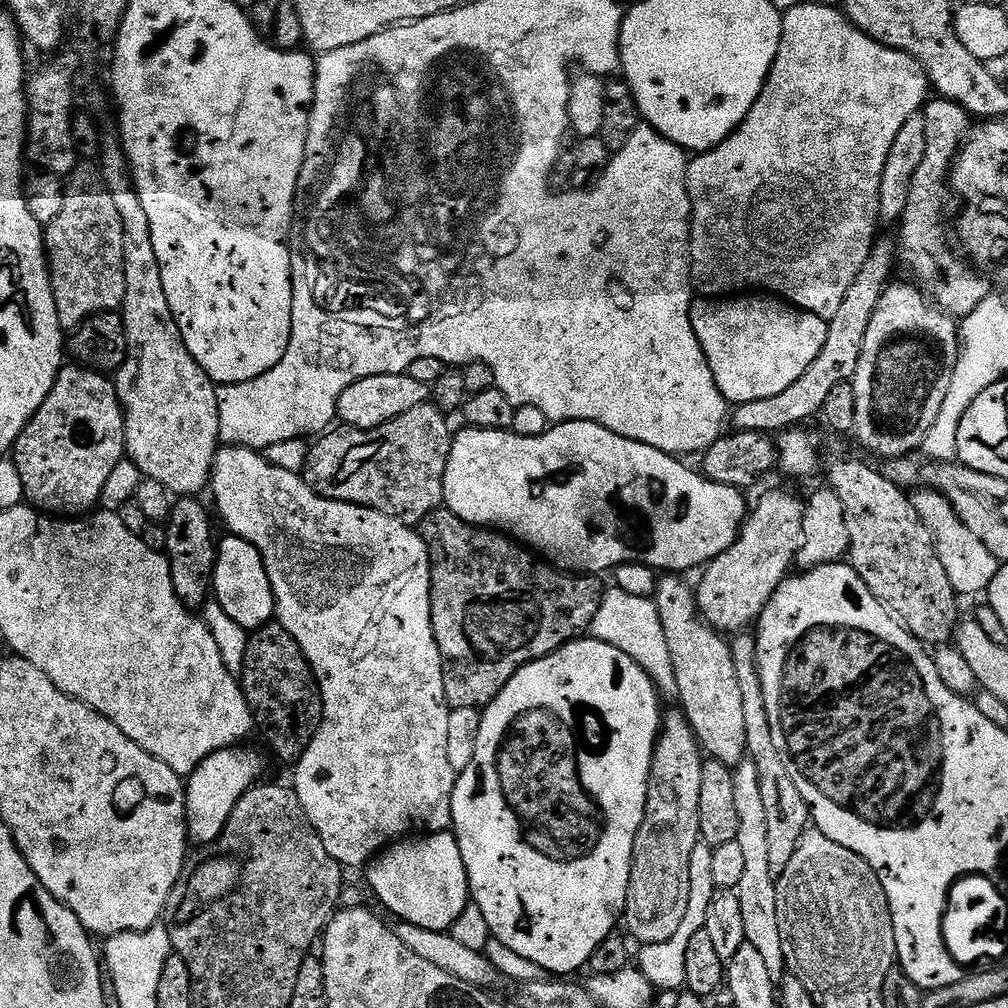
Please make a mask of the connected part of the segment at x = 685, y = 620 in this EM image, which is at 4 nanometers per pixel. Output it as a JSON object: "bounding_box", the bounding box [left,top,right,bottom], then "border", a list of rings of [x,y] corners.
{"bounding_box":[654,574,747,768],"border":[[[664,574],[654,584],[656,609],[662,618],[666,646],[670,646],[672,664],[676,668],[676,692],[685,704],[680,703],[686,709],[701,749],[711,759],[732,768],[747,755],[746,722],[743,721],[743,701],[738,694],[732,649],[720,632],[701,619],[693,585],[684,580],[687,579],[676,574]]]}

